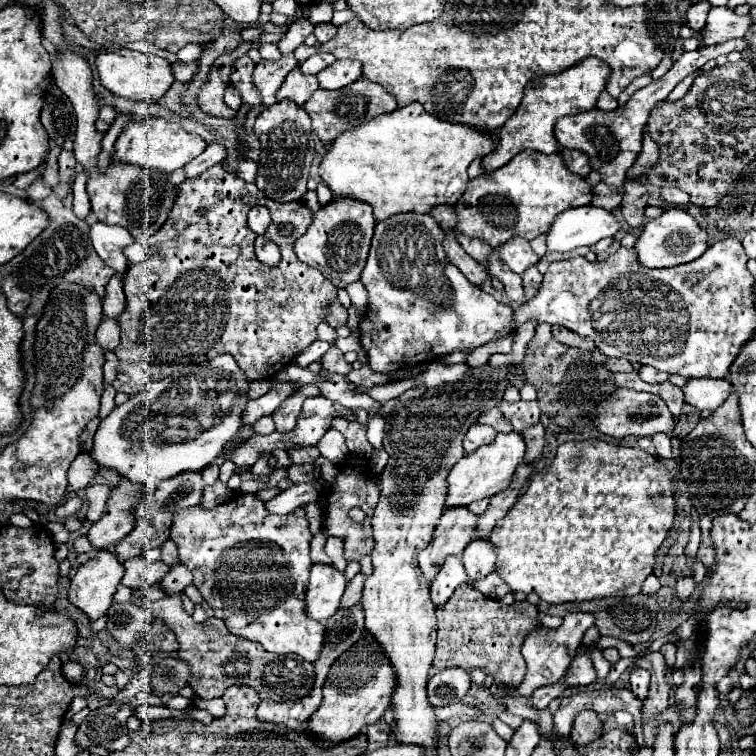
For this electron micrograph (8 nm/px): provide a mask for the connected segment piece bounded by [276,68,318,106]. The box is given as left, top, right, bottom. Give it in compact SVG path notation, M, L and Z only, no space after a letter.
M294 68L282 82L280 90L276 92L276 98L278 100L294 100L298 106L302 106L310 96L312 92L318 90L318 80L316 76L304 76L298 68Z

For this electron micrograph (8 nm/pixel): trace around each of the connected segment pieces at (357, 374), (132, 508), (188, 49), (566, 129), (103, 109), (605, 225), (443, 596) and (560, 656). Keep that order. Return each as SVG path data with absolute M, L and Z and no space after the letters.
M360 348L360 352L358 352L358 358L364 362L364 366L362 366L360 370L353 369L352 372L348 374L348 380L350 380L350 382L354 382L354 384L362 384L362 386L366 386L366 388L376 386L376 384L390 382L388 378L384 378L384 374L376 374L376 372L370 370L370 366L366 364L366 354L364 354L362 348Z
M120 476L118 486L114 486L114 490L110 492L102 518L94 522L88 530L88 538L96 550L112 548L120 538L132 532L136 522L134 514L144 496L146 496L144 484Z
M188 44L188 46L184 46L180 52L176 52L176 56L178 56L178 60L198 60L200 58L200 54L202 54L202 50L206 48L208 44Z
M736 38L736 40L722 42L722 44L706 46L704 50L684 52L660 80L648 84L646 88L636 90L624 106L618 106L612 112L604 112L604 110L596 108L596 110L590 110L590 112L580 112L576 116L560 118L554 126L556 140L562 148L572 148L572 150L576 148L576 150L584 152L590 158L592 170L598 172L604 182L606 180L624 180L628 168L634 164L634 160L638 158L638 154L642 150L642 132L644 132L644 126L648 122L648 116L650 116L652 108L658 102L662 102L680 80L684 80L688 74L700 70L708 60L718 58L718 56L728 56L730 52L744 54L748 50L750 50L750 42L744 40L744 38Z
M100 106L100 114L98 114L98 120L96 120L96 128L100 132L106 132L106 128L114 122L116 118L116 112L112 106Z
M580 206L560 212L546 232L548 252L570 252L580 246L594 246L598 240L614 236L620 224L614 214L596 208Z
M446 556L442 568L438 570L438 574L432 582L432 602L434 602L434 606L444 604L452 596L452 592L464 582L468 582L468 574L462 566L460 556Z
M574 612L574 614L568 614L564 616L564 622L560 628L556 630L550 630L546 626L542 626L540 630L528 634L528 638L524 640L524 646L522 646L522 656L528 664L528 670L526 670L526 676L522 680L522 684L516 688L516 692L520 696L532 696L532 692L540 686L548 686L548 684L554 684L558 682L564 672L568 670L574 654L576 654L576 648L582 644L582 636L584 632L594 626L596 618L592 612Z

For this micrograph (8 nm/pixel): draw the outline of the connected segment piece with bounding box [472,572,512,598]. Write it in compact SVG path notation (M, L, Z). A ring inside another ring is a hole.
M492 572L492 574L488 574L488 576L484 576L484 578L472 580L472 584L474 584L480 592L488 594L490 598L492 598L492 596L494 596L494 598L502 598L504 594L512 592L512 590L508 588L508 584L504 584L504 582L502 582L494 572Z

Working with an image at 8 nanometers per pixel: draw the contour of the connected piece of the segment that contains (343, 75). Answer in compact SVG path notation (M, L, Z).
M336 60L332 66L324 68L318 74L318 80L320 80L320 88L338 90L338 88L344 88L344 86L352 84L360 76L362 76L362 66L360 64L356 64L352 60Z

